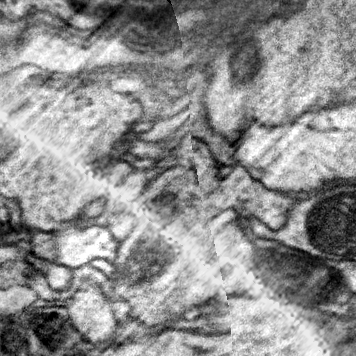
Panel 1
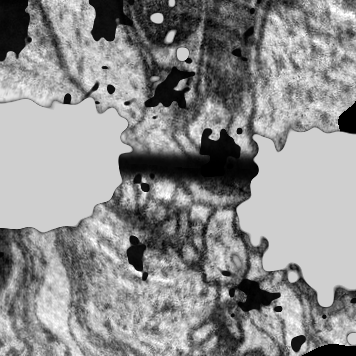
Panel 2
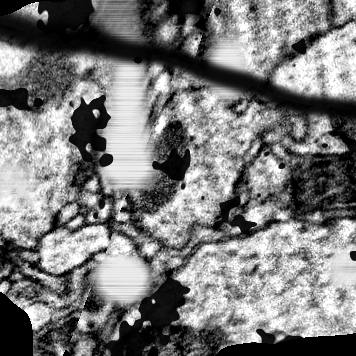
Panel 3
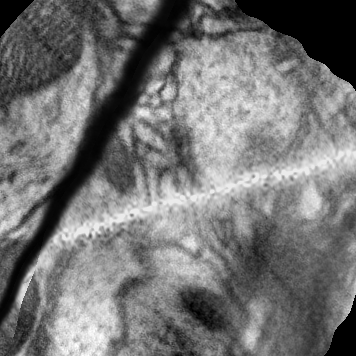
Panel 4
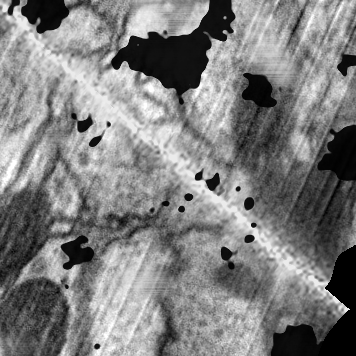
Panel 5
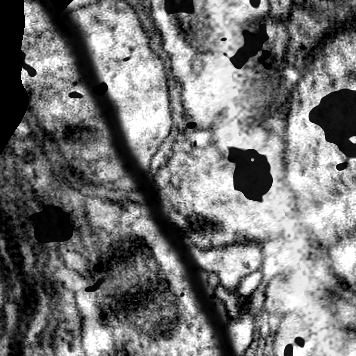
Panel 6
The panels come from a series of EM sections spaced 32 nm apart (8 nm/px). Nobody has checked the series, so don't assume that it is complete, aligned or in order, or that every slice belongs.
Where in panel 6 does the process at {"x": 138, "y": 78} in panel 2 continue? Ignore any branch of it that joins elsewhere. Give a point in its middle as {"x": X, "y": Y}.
{"x": 120, "y": 79}

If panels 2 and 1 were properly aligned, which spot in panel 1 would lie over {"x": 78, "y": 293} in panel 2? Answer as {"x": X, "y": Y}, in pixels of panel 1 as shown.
{"x": 57, "y": 78}

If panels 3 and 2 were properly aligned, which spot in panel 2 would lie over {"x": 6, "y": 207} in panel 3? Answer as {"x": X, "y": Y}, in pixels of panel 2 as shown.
{"x": 170, "y": 323}

